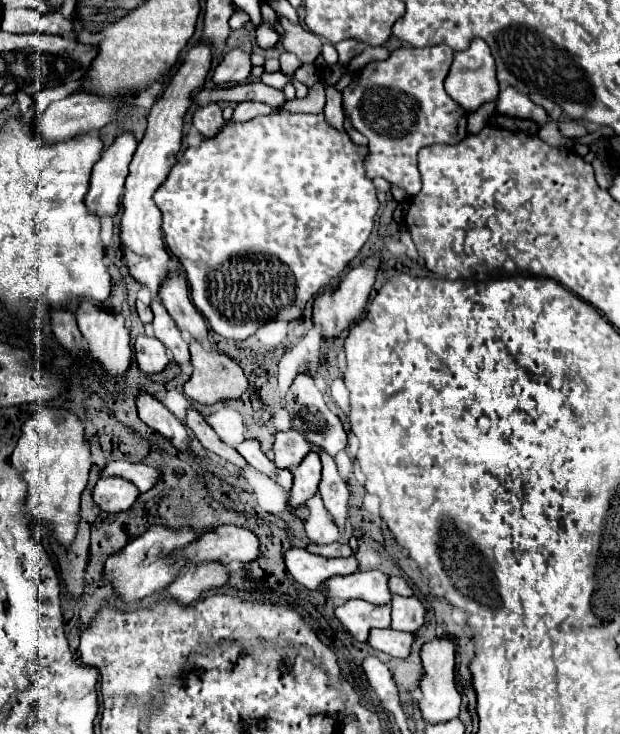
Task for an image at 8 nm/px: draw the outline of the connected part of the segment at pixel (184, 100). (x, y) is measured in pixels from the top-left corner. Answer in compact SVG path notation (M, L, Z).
M197 44L189 50L185 62L179 66L163 96L155 102L147 116L147 130L143 140L137 146L133 162L129 166L129 176L125 182L123 196L123 218L121 218L121 252L123 262L129 268L129 274L151 290L151 296L157 298L163 282L169 276L169 254L161 240L161 212L153 200L157 188L165 182L173 162L177 160L177 152L181 150L181 130L183 116L189 108L189 100L195 88L201 88L205 76L211 68L211 50L207 44Z

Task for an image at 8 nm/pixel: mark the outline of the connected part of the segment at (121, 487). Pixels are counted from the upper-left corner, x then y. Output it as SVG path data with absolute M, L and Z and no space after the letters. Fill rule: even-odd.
M101 478L91 490L93 502L103 512L123 512L137 500L139 490L123 478Z

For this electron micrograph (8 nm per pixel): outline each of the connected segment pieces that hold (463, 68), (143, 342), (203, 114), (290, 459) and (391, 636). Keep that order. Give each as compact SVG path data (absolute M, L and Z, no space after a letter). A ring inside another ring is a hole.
M475 38L467 50L455 52L455 60L445 78L445 90L455 102L459 102L459 106L463 106L463 110L467 110L467 114L471 114L479 110L483 104L493 102L499 96L499 82L495 76L497 76L495 60L491 56L489 46L485 44L485 40Z
M139 336L135 342L135 358L143 374L159 374L169 364L169 356L165 352L165 346L157 338Z
M207 104L195 110L193 114L193 126L201 132L201 136L211 138L215 136L217 128L223 124L223 116L221 116L221 108L217 104Z
M287 430L287 432L277 432L275 442L273 442L273 452L275 452L275 464L279 468L295 468L299 466L301 458L307 456L311 450L311 444L297 432Z
M375 628L371 630L369 638L367 638L369 646L375 650L381 650L389 656L395 658L407 658L409 656L409 648L413 644L413 634L411 632L397 632L391 628Z

